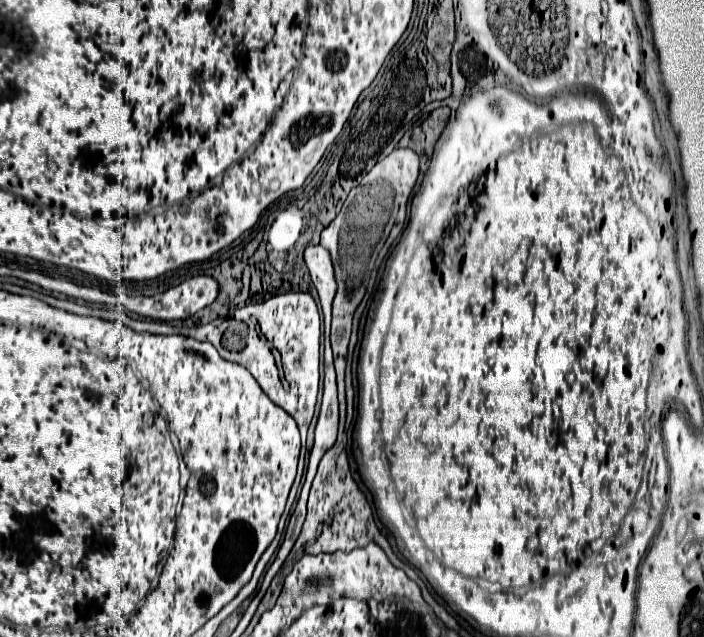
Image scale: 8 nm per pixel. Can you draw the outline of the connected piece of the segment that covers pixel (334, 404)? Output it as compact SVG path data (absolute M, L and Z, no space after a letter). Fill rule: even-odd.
M324 361L324 395L322 395L322 407L314 431L314 447L310 451L310 463L308 471L310 475L318 467L318 461L322 455L334 445L338 433L338 395L336 395L336 375L332 361Z

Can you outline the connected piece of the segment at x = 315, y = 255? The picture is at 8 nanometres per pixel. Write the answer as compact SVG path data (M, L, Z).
M320 245L306 247L304 263L306 263L310 277L312 277L312 283L320 295L322 311L328 313L332 299L334 299L334 293L336 293L336 281L334 281L334 269L332 269L330 253Z

